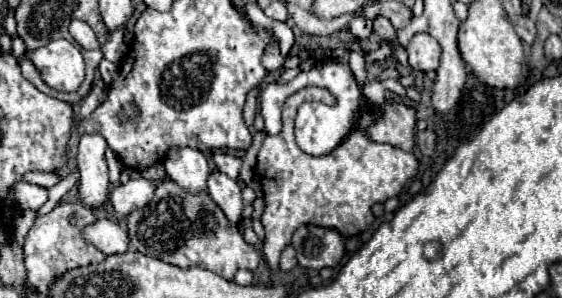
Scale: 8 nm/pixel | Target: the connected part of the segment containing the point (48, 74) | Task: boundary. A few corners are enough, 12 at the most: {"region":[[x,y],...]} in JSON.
{"region":[[64,39],[50,41],[24,59],[58,91],[84,81],[82,53]]}

